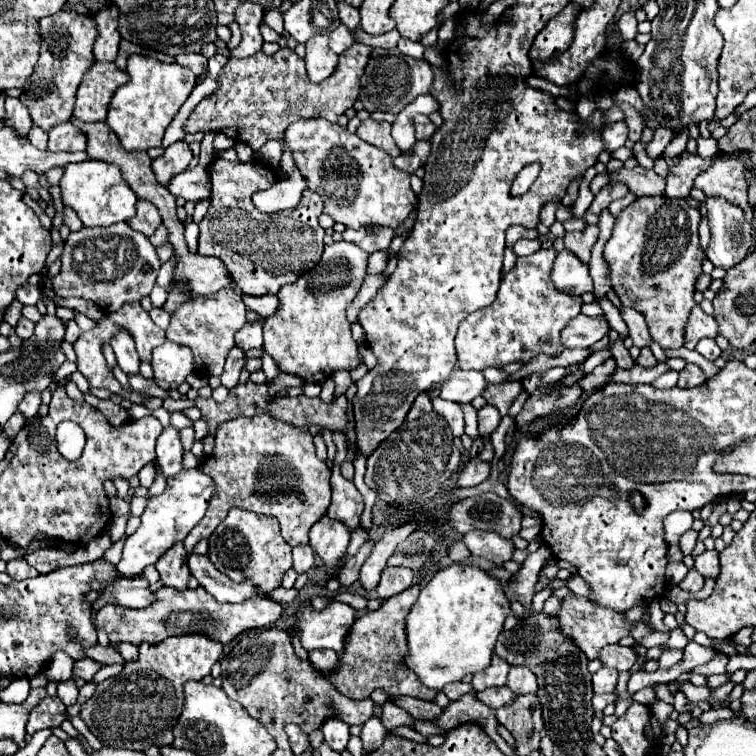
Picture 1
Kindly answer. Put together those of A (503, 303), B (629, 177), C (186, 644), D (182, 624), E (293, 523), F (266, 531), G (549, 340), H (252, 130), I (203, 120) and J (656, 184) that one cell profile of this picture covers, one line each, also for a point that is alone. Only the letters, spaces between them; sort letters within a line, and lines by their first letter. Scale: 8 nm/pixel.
A G
B J
C
D
E
F
H I

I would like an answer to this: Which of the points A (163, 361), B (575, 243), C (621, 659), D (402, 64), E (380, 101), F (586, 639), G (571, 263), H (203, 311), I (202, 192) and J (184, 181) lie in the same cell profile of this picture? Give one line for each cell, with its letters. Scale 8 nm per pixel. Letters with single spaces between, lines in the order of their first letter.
A
B
C
D E
F
G
H
I J

